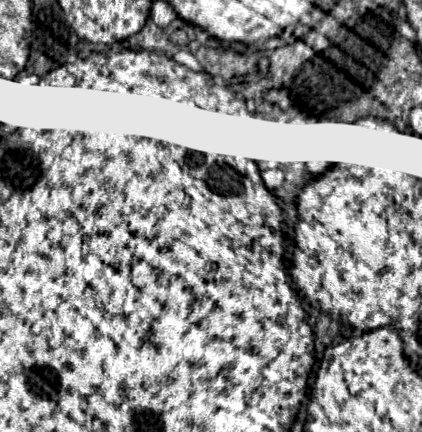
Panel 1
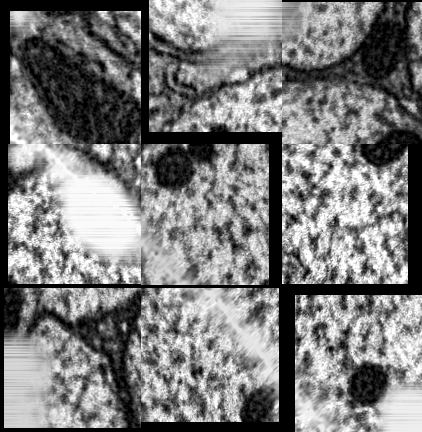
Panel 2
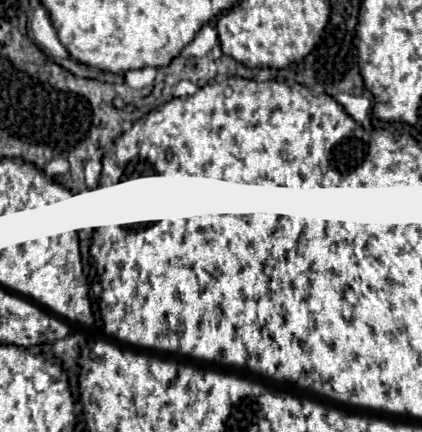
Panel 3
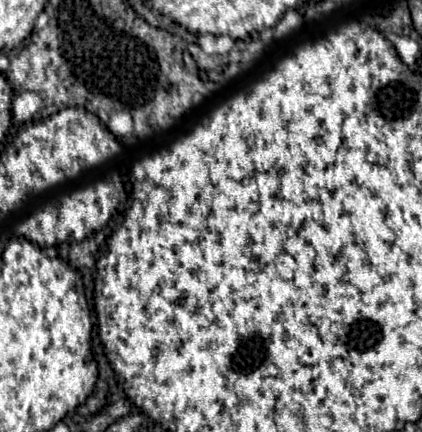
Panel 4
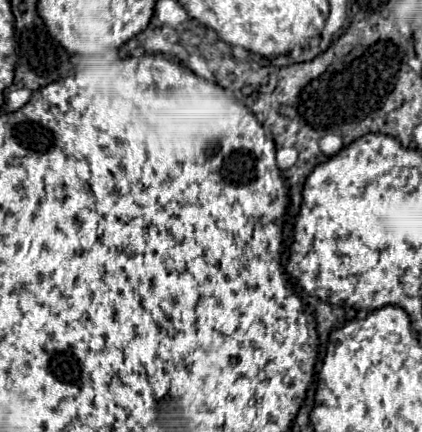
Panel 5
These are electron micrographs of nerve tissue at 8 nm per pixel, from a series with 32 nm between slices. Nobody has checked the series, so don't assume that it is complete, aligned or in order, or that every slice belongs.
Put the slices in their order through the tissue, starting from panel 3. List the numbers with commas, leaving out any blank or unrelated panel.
3, 4, 5, 1, 2

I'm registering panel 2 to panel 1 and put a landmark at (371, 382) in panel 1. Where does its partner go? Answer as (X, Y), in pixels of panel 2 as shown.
(52, 387)

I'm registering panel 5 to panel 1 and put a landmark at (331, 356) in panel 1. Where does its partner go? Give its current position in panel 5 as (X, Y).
(336, 339)

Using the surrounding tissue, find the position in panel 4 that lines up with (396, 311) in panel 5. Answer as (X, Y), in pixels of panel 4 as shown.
(16, 243)

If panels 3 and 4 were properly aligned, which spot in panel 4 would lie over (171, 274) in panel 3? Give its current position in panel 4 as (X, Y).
(206, 164)

